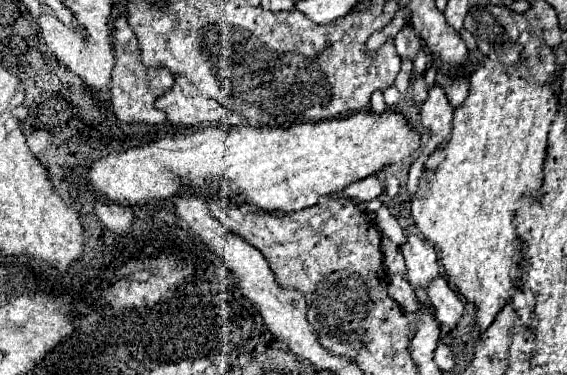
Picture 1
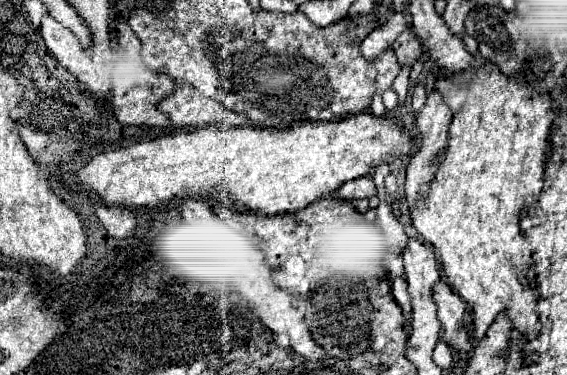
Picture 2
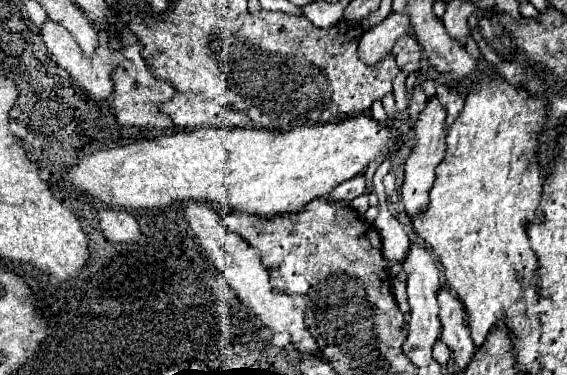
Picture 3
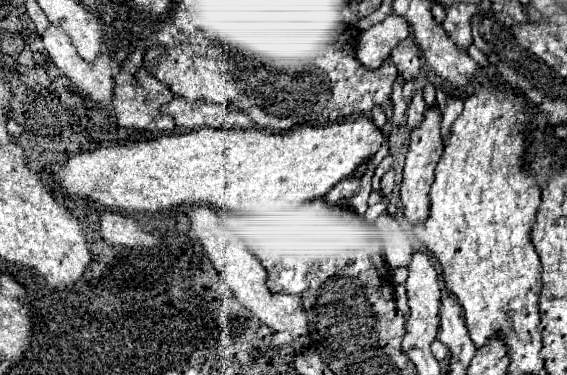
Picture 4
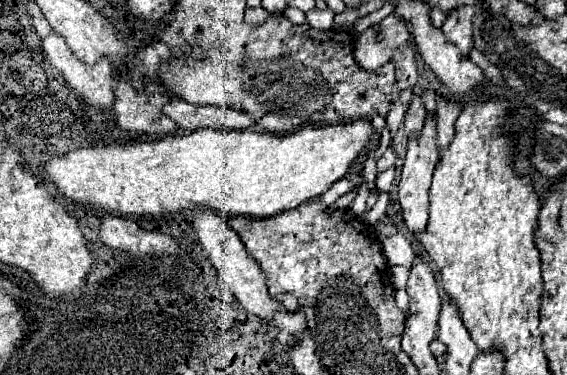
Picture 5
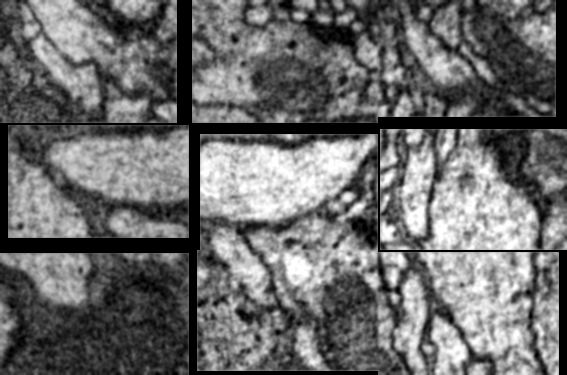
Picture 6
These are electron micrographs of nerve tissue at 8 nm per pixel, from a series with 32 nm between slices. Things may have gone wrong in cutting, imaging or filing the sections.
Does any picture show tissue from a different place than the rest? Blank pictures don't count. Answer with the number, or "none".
none

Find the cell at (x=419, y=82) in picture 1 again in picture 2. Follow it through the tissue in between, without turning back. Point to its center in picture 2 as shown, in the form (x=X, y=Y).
(x=419, y=97)

